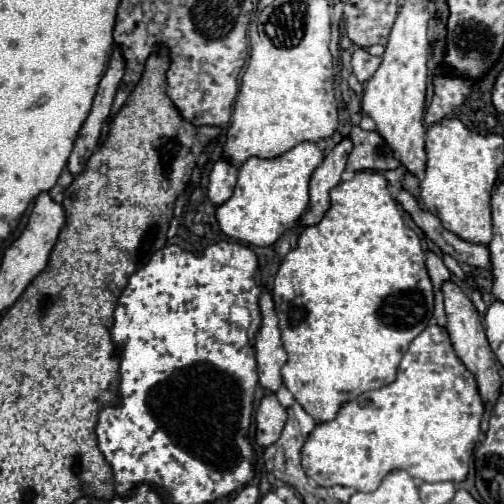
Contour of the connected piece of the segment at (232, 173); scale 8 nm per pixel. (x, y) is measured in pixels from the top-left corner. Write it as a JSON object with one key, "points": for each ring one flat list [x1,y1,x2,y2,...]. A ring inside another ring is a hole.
{"points":[[218,160,214,164,210,178,208,178,208,198,214,206,230,200,230,196,234,192,236,176,238,176,238,170,232,164,228,164,226,160]]}

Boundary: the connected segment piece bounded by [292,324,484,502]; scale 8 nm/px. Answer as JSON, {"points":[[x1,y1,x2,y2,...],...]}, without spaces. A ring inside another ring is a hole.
{"points":[[434,324,434,326,428,326,418,338,412,340,408,352,404,354,398,366,398,378,392,384,378,390,364,392,356,400,346,402,332,422,324,422,316,426,314,420,302,410,300,404,294,404,292,410,300,422,304,440,308,438,302,448,304,472,320,486,334,486,332,488,334,496,340,502,346,502,356,492,364,492,364,494,374,492,380,486,382,478,392,470,404,470,412,478,422,480,422,482,466,480,468,462,480,436,480,420,484,412,484,402,478,394,474,376,466,370,462,360,454,354,446,328]]}

